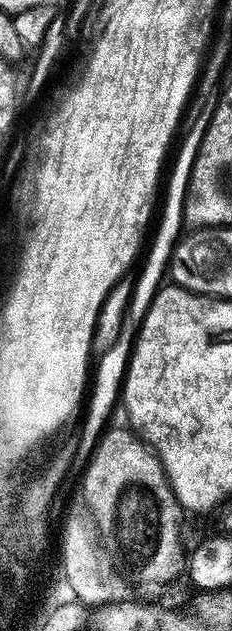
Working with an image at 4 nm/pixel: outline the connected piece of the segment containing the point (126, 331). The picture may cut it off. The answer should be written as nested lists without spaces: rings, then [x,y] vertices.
[[[211,95],[211,97],[204,101],[179,149],[177,163],[174,165],[169,179],[167,197],[165,199],[163,213],[159,221],[159,227],[157,229],[151,251],[140,275],[138,273],[134,280],[133,295],[125,312],[119,337],[117,337],[117,341],[115,341],[114,345],[98,358],[97,362],[99,362],[99,365],[97,367],[96,364],[93,373],[93,380],[95,379],[95,381],[93,383],[92,380],[91,383],[91,394],[87,401],[87,407],[95,407],[95,405],[110,405],[114,410],[118,404],[123,389],[125,370],[128,369],[129,358],[132,356],[137,332],[141,328],[142,320],[145,318],[146,312],[150,307],[150,303],[153,302],[154,295],[164,282],[170,264],[171,254],[173,254],[175,244],[183,231],[185,193],[187,186],[189,186],[191,167],[194,165],[194,159],[195,155],[198,153],[199,143],[202,142],[203,135],[206,133],[207,127],[210,126],[211,119],[214,117],[216,106],[216,96]]]

